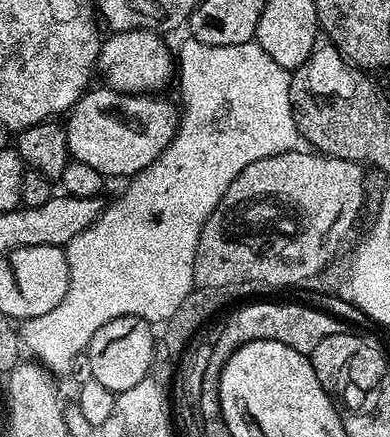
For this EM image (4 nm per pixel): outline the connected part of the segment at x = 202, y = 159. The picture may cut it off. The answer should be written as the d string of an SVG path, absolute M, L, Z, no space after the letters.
M186 38L176 48L176 84L182 87L183 105L172 142L156 162L127 183L130 185L103 209L88 230L76 234L72 242L64 245L70 279L64 302L48 310L48 314L40 314L40 318L21 321L20 340L25 351L27 348L34 355L31 357L42 361L53 373L69 373L75 358L89 349L96 330L108 326L108 322L116 318L135 316L153 325L172 317L180 302L196 287L194 263L200 230L204 230L204 222L208 222L228 186L232 186L240 170L252 166L252 162L272 158L272 154L292 152L299 147L298 127L288 98L290 72L269 54L264 54L257 42L240 46L208 46Z

